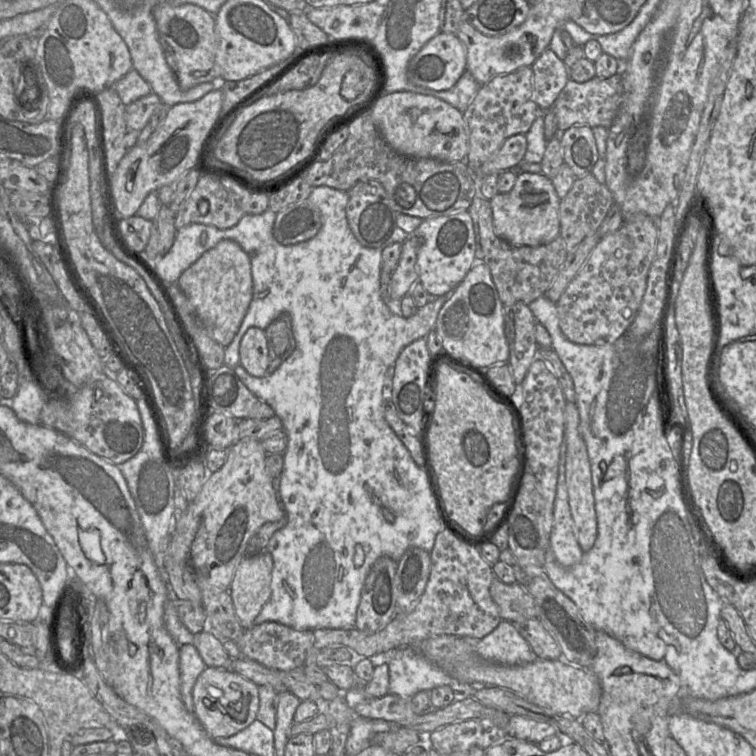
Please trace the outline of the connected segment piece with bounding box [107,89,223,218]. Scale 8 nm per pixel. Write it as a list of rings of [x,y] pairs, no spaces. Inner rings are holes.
[[[214,89],[194,102],[170,106],[166,118],[149,139],[129,149],[113,173],[108,169],[107,185],[112,216],[127,218],[135,215],[151,191],[174,183],[195,168],[201,143],[220,114],[222,101],[222,90]]]

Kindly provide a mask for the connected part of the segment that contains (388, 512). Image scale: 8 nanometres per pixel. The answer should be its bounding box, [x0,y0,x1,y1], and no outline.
[134,185,452,631]

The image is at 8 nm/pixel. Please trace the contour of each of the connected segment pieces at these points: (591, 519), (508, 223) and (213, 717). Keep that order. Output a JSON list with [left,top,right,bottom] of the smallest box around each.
[[564,402,597,553],[489,172,560,246],[192,666,259,738]]

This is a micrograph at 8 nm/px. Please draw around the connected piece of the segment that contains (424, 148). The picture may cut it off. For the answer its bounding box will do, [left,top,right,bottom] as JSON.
[368,91,468,162]

